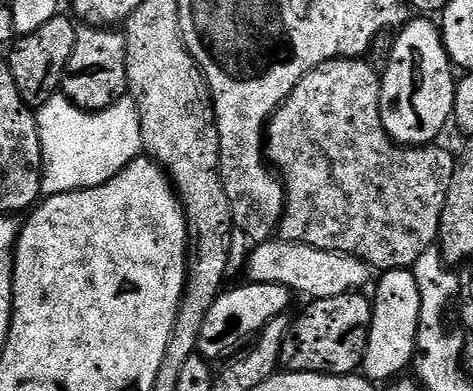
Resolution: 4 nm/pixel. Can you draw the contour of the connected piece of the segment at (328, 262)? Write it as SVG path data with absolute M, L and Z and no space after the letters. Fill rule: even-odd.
M271 239L255 244L246 261L247 278L260 283L280 283L295 294L303 293L306 299L328 299L361 290L372 276L369 265L347 253L320 251L316 247L297 245L291 241Z

